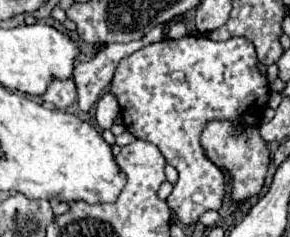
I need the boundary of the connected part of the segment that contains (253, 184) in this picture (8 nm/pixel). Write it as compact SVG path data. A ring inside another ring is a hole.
M212 121L202 133L202 147L220 169L232 175L232 199L236 203L244 201L250 195L256 195L262 189L270 163L270 153L256 127L236 127L230 121Z

